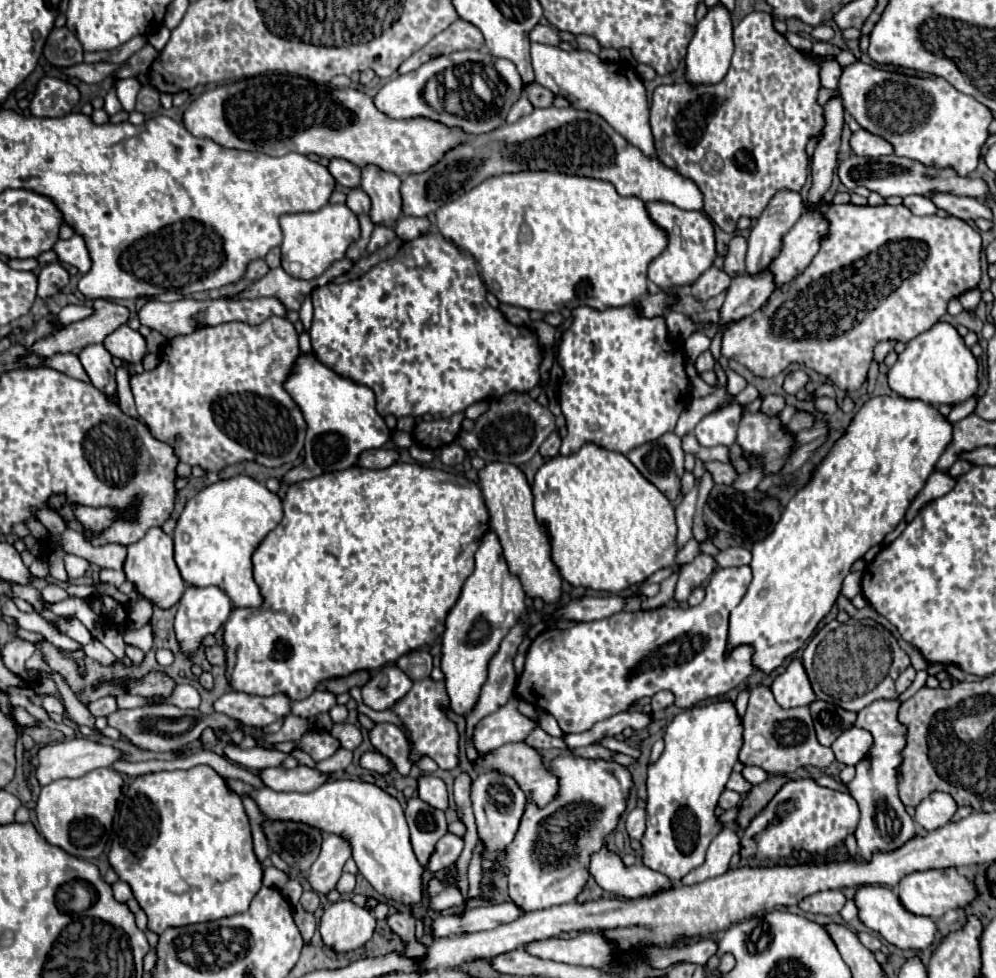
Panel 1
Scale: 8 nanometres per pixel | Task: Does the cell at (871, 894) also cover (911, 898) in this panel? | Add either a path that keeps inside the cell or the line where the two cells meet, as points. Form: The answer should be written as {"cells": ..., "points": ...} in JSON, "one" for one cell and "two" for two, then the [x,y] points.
{"cells":"two","points":[[895,889],[901,898],[901,903],[911,913],[935,919]]}

